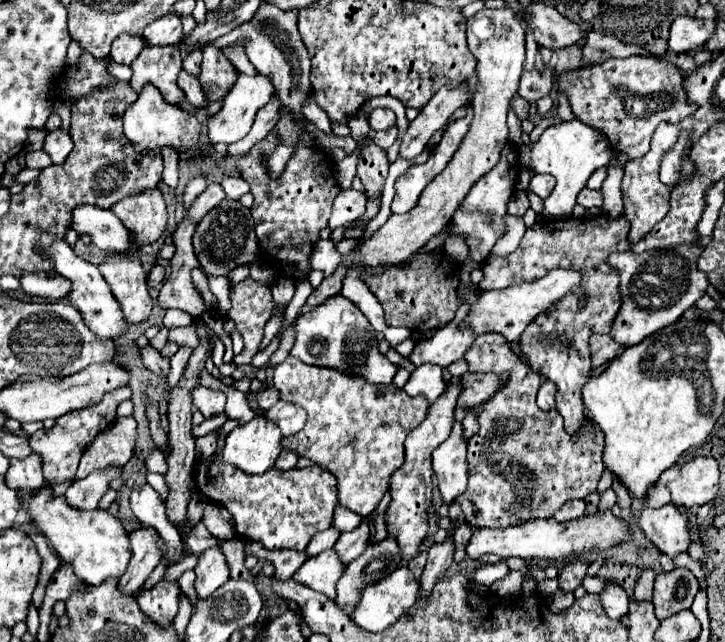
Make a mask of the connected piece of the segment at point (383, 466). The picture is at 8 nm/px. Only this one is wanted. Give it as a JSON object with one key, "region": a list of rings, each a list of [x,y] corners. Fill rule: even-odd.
{"region":[[[287,356],[275,366],[273,386],[281,392],[285,402],[299,404],[307,412],[305,428],[295,436],[285,438],[281,448],[327,468],[337,478],[339,504],[361,516],[369,516],[385,496],[389,488],[389,476],[403,464],[403,440],[427,416],[427,398],[423,394],[411,398],[395,384],[367,384],[367,380],[359,380],[359,376],[347,376],[345,372],[335,372],[335,368],[315,368],[295,360],[293,356]]]}

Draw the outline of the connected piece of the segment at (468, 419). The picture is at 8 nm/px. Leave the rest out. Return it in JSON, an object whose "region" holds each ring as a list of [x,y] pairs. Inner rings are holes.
{"region":[[[471,410],[465,414],[463,428],[465,428],[465,440],[469,440],[469,438],[479,430],[479,426],[477,426],[477,418],[475,418],[475,414],[473,414]]]}

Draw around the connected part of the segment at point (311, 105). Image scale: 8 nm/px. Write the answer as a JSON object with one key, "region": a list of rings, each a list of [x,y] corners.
{"region":[[[307,100],[305,102],[305,108],[303,108],[305,116],[321,130],[321,132],[327,132],[327,134],[333,134],[333,128],[331,128],[331,120],[329,116],[313,102],[313,100]]]}

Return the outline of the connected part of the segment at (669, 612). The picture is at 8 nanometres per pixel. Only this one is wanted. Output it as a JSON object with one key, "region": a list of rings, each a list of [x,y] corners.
{"region":[[[673,568],[661,572],[655,580],[655,614],[659,620],[665,620],[681,610],[691,608],[693,598],[699,590],[699,582],[689,568]]]}

